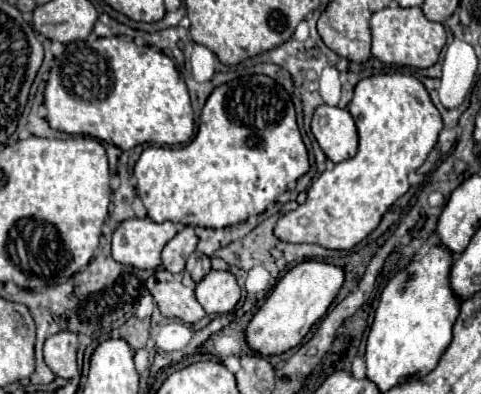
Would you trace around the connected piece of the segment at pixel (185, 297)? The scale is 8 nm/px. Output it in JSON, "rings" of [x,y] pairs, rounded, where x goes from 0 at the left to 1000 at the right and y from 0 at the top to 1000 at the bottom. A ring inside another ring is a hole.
{"rings":[[[322,685],[322,695],[306,711],[306,731],[318,746],[335,797],[347,807],[410,817],[426,802],[422,777],[405,756],[405,716],[389,685],[372,695]]]}

